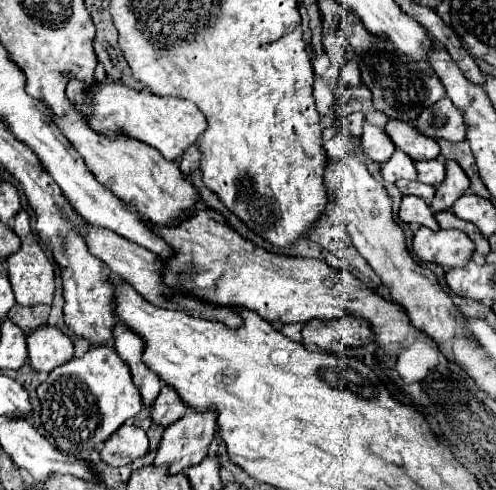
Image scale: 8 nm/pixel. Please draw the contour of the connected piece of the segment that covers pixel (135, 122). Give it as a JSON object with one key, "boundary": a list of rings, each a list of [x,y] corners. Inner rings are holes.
{"boundary":[[[69,79],[65,93],[69,101],[77,107],[77,111],[83,113],[85,121],[93,131],[105,137],[133,137],[141,143],[155,147],[169,161],[177,161],[177,157],[181,157],[181,151],[193,145],[197,137],[205,131],[205,117],[191,101],[185,99],[159,97],[155,93],[147,95],[115,81],[83,83],[79,79]]]}

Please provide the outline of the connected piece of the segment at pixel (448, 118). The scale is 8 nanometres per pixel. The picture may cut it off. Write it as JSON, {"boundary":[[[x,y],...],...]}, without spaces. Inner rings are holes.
{"boundary":[[[443,97],[421,113],[421,117],[417,119],[417,129],[433,139],[463,141],[467,125],[463,111],[457,109],[447,97]]]}

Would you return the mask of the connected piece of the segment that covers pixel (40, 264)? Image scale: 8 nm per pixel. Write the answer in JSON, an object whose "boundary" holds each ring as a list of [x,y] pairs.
{"boundary":[[[19,211],[13,219],[13,229],[21,237],[21,249],[17,253],[11,253],[5,263],[9,271],[9,281],[15,291],[15,299],[19,305],[37,305],[37,303],[51,303],[53,301],[53,291],[55,291],[55,275],[53,275],[53,265],[47,259],[45,251],[37,243],[37,237],[33,235],[31,223],[29,223],[27,211]]]}

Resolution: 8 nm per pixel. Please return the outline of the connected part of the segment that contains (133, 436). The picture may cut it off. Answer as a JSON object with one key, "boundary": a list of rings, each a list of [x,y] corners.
{"boundary":[[[125,423],[103,443],[103,449],[99,453],[107,465],[131,465],[147,451],[149,451],[149,441],[145,431]]]}

